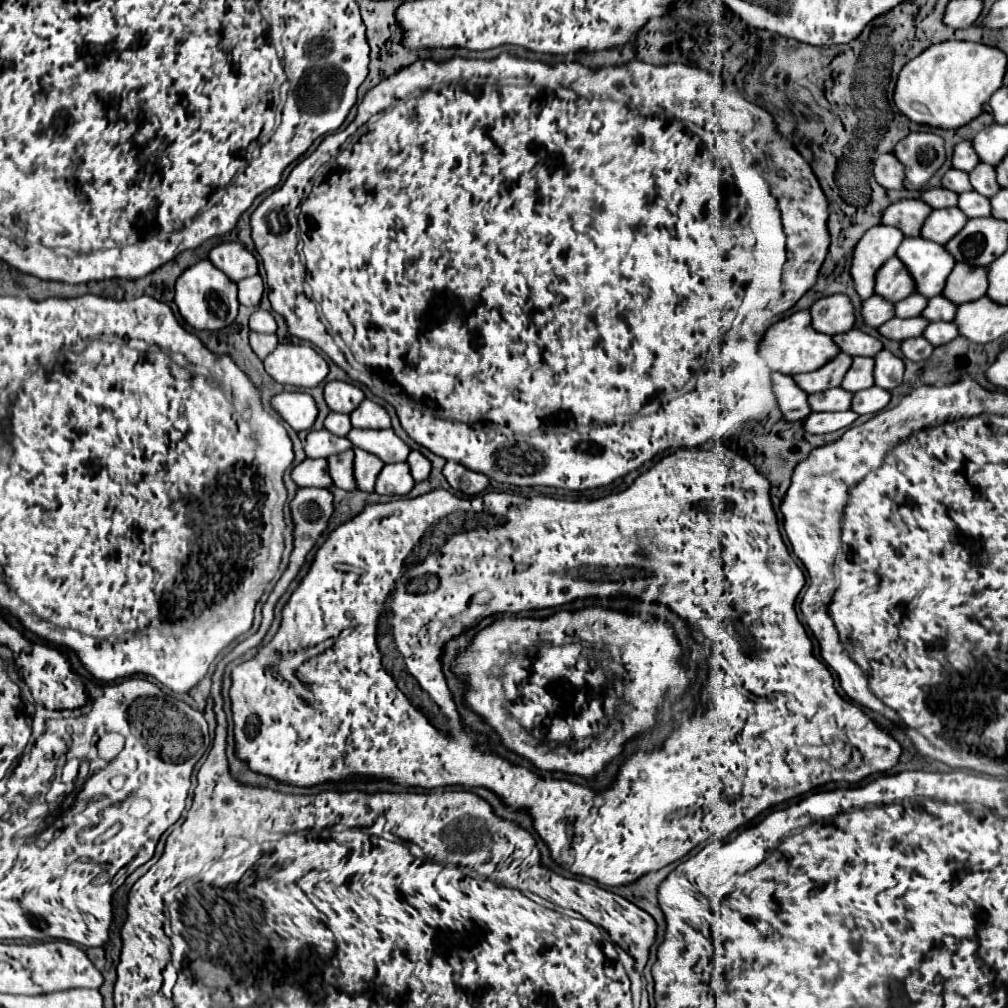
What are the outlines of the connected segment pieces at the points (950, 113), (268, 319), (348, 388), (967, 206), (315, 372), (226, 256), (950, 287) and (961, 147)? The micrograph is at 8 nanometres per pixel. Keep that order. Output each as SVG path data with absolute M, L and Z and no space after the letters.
M944 41L928 47L916 59L908 61L898 75L894 89L896 109L918 125L938 129L958 129L980 115L982 105L1002 87L1006 73L1006 55L996 47L966 43L966 41Z
M256 309L250 315L248 327L250 327L250 331L256 331L256 333L274 333L276 331L276 321L274 321L274 317L268 311Z
M328 381L324 387L324 401L330 407L330 411L336 411L336 413L352 413L362 399L364 399L364 393L354 383Z
M976 191L958 195L958 207L960 207L960 211L964 211L964 215L968 215L968 219L990 217L990 201Z
M280 343L266 359L266 373L282 385L316 387L328 375L328 363L324 357L306 345Z
M224 241L224 243L216 245L210 251L208 259L216 269L220 269L234 283L258 273L254 255L248 253L240 241Z
M956 263L952 273L946 279L942 295L952 299L952 303L970 303L986 295L988 279L984 267L972 267L968 263Z
M970 141L958 143L958 145L954 147L954 153L952 153L952 169L972 171L976 165L978 165L978 157L976 157L976 153L972 151Z

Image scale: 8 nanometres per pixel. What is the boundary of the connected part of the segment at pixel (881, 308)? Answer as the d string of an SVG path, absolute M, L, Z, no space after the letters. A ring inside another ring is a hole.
M872 295L862 303L862 319L868 327L880 327L882 323L894 317L894 305L882 299L880 295Z

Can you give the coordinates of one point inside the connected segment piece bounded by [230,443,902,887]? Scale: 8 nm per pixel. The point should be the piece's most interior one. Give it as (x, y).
(730, 757)

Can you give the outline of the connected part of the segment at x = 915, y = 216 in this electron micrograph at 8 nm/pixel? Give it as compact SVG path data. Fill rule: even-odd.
M900 199L882 213L882 225L898 227L906 237L918 237L930 211L920 199Z

